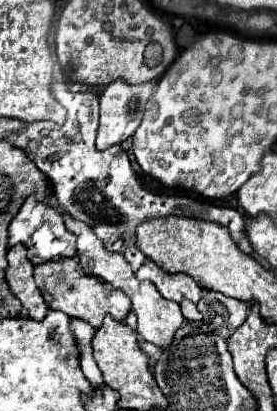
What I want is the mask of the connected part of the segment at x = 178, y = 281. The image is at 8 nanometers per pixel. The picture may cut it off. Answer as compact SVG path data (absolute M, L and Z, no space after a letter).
M146 260L146 264L142 264L142 268L136 270L136 278L138 280L150 280L156 284L158 292L172 302L182 302L184 298L192 300L194 304L200 300L200 286L186 274L170 274L166 270L162 270L158 264L154 264L152 260Z

